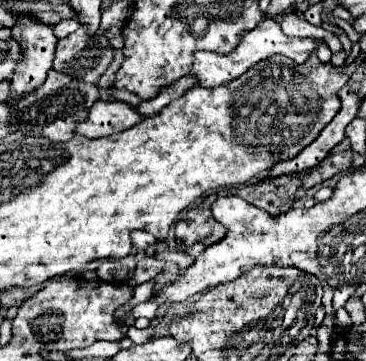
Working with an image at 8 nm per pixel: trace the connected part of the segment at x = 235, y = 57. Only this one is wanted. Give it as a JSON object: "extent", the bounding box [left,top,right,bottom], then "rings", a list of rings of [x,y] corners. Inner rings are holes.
{"extent":[190,18,324,88],"rings":[[[264,18],[254,30],[250,30],[242,38],[242,42],[230,54],[222,56],[222,54],[216,54],[216,52],[196,52],[190,74],[198,78],[200,86],[204,86],[204,88],[216,88],[216,86],[220,86],[224,82],[230,82],[230,80],[238,78],[250,66],[254,66],[260,60],[270,58],[274,54],[284,54],[284,56],[292,58],[296,64],[304,64],[304,60],[308,60],[308,56],[312,52],[316,52],[316,48],[318,48],[320,42],[324,42],[324,38],[292,38],[292,36],[286,36],[276,20]]]}

